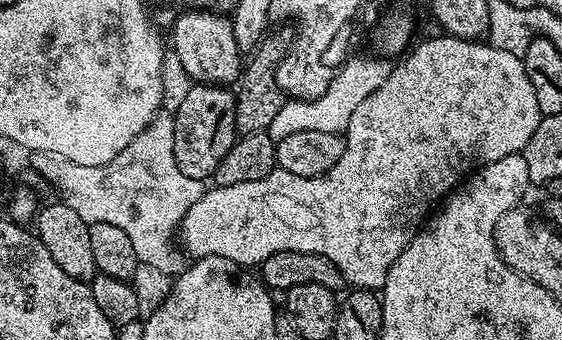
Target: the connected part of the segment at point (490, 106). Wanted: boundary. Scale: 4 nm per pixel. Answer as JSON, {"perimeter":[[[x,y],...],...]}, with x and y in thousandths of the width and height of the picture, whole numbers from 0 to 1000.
{"perimeter":[[[781,103],[751,121],[740,144],[735,138],[710,179],[714,188],[692,209],[680,253],[673,253],[673,265],[665,265],[665,276],[658,276],[658,288],[649,288],[637,309],[637,324],[623,335],[623,359],[612,400],[609,465],[601,465],[601,476],[580,512],[559,524],[530,524],[530,512],[516,512],[491,491],[480,512],[473,512],[473,524],[459,535],[423,535],[416,547],[377,547],[377,556],[372,550],[363,559],[352,588],[331,618],[327,650],[317,674],[319,691],[327,691],[326,726],[333,750],[342,759],[386,753],[429,782],[461,782],[468,765],[480,759],[480,747],[496,741],[573,747],[587,759],[594,782],[601,782],[601,794],[626,847],[681,850],[694,782],[705,768],[708,747],[722,735],[722,724],[738,700],[742,682],[749,679],[763,626],[849,494],[863,494],[872,476],[886,476],[886,465],[900,465],[916,447],[931,450],[943,406],[950,406],[950,382],[957,382],[961,368],[963,335],[957,324],[957,300],[950,262],[943,256],[943,229],[936,229],[936,194],[927,168],[907,159],[902,147],[886,147],[879,132],[854,118],[824,118],[813,106]]]}

